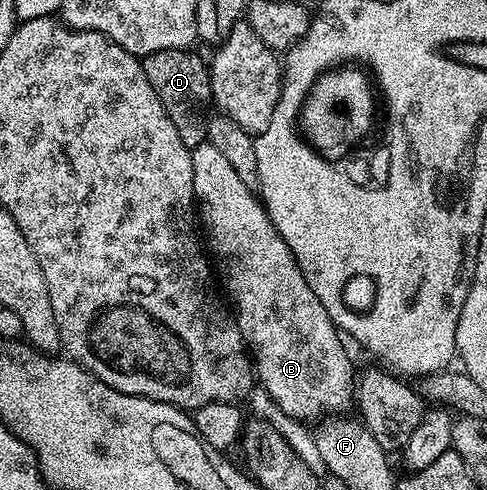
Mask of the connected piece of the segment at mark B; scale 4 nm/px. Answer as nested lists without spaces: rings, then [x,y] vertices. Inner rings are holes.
[[[203,142],[191,151],[191,163],[201,230],[209,250],[211,245],[213,258],[215,253],[217,274],[225,290],[227,285],[226,293],[235,297],[234,309],[237,311],[239,331],[243,333],[243,341],[249,347],[258,385],[275,401],[278,413],[288,418],[319,420],[328,412],[347,412],[345,410],[352,409],[353,383],[357,378],[357,370],[351,367],[351,358],[343,347],[341,331],[325,312],[321,300],[313,296],[309,284],[305,284],[305,276],[293,252],[289,252],[285,240],[281,240],[277,228],[269,220],[260,195],[243,183],[241,176],[237,176],[237,171],[233,169],[233,164],[229,164],[227,157],[213,148],[211,142]]]

